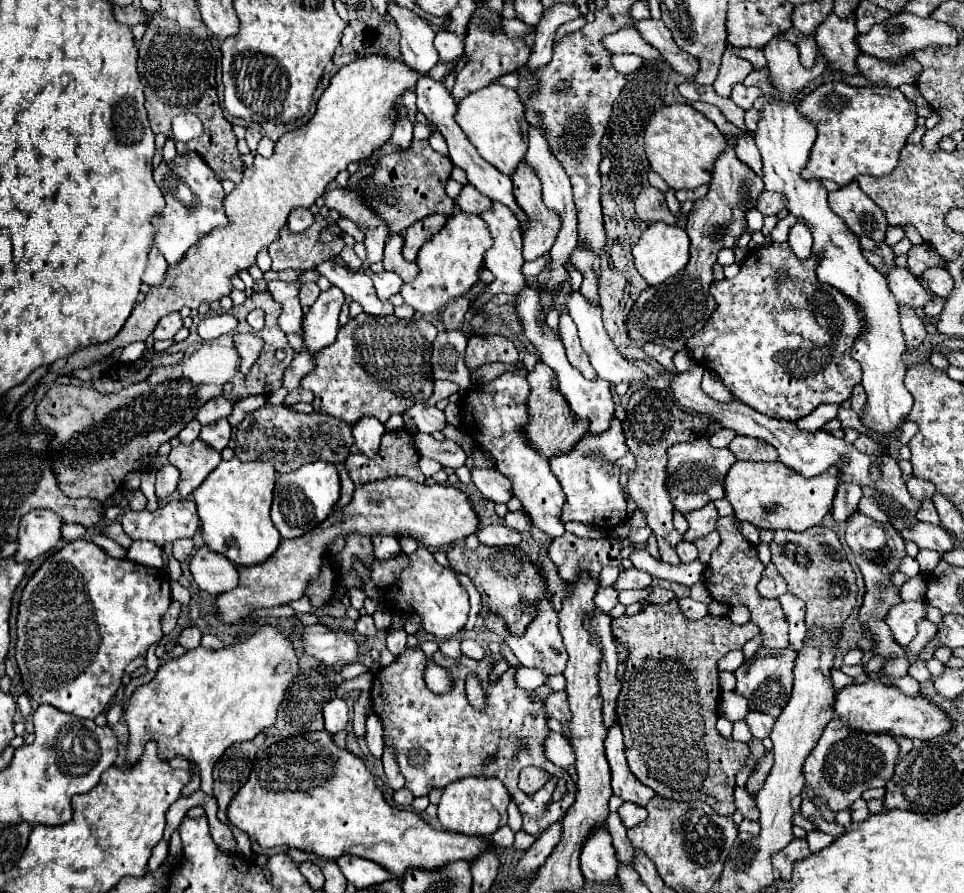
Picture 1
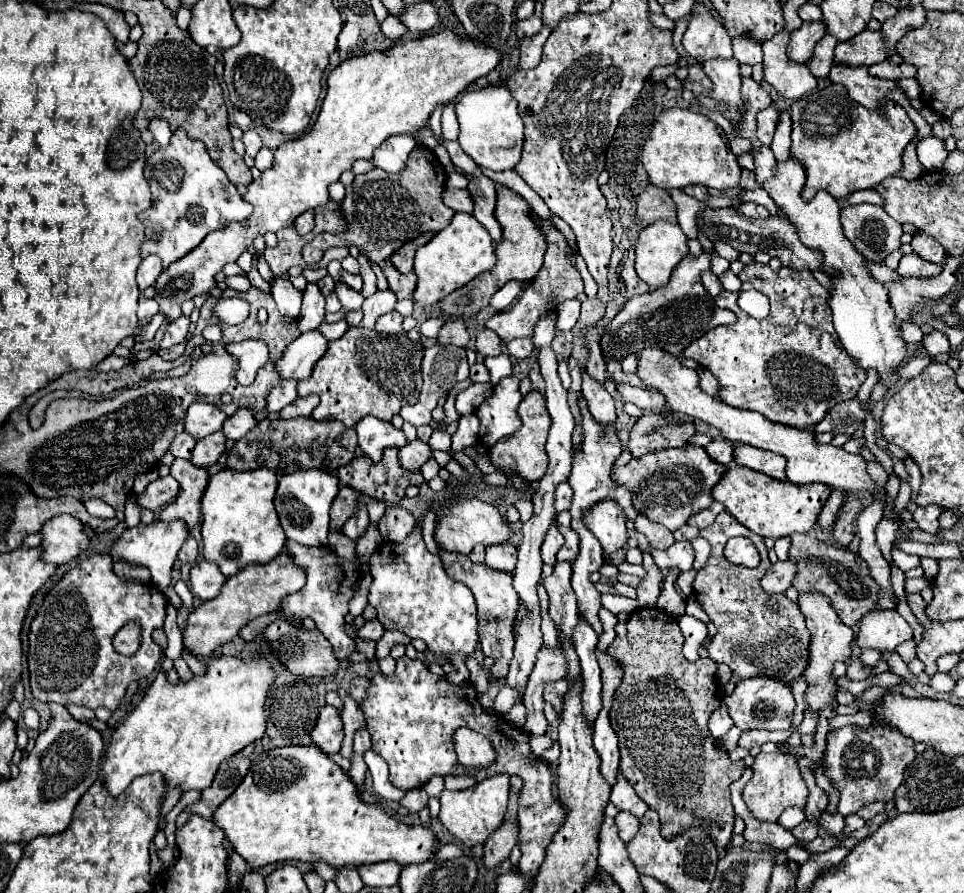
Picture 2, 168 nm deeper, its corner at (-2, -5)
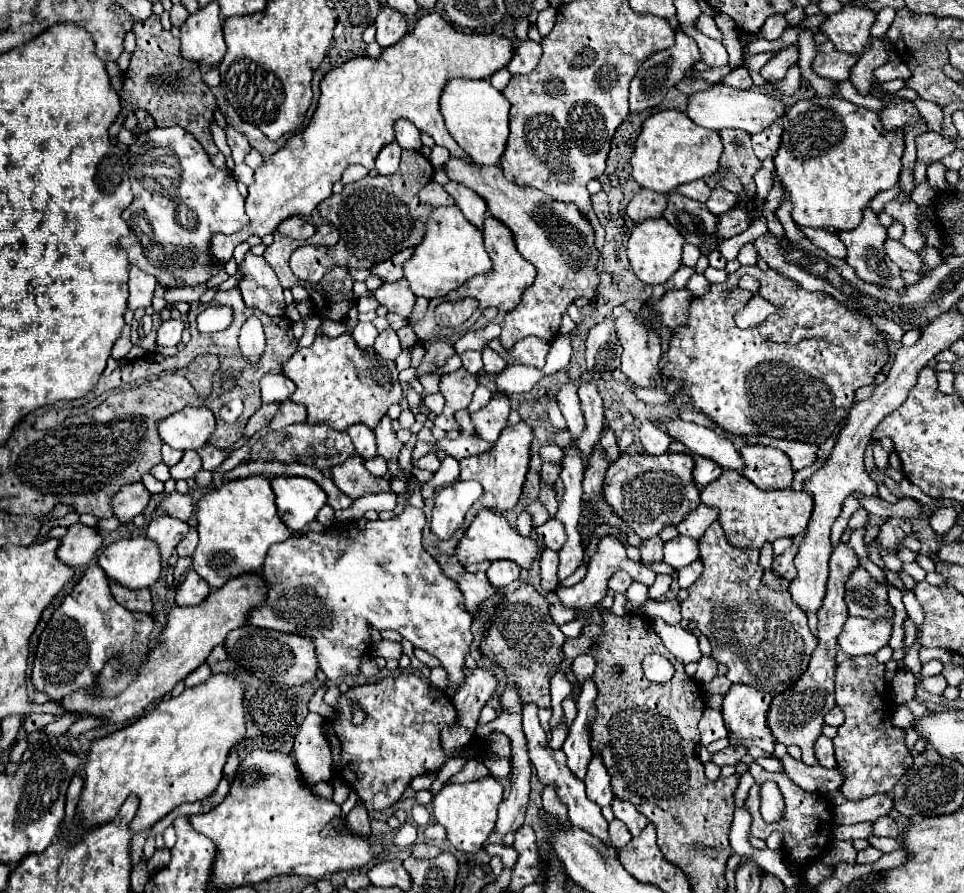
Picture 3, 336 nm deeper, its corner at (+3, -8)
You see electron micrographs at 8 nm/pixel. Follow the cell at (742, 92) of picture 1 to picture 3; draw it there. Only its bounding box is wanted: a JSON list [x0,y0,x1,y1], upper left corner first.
[722,67,752,89]

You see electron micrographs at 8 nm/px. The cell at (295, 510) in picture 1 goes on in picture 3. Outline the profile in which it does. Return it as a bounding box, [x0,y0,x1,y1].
[272,477,328,535]

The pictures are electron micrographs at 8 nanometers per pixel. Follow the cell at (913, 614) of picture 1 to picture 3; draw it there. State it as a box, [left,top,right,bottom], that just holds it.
[838,617,892,657]

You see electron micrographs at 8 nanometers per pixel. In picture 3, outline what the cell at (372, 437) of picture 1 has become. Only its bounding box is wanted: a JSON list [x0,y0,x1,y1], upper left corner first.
[348,423,378,461]

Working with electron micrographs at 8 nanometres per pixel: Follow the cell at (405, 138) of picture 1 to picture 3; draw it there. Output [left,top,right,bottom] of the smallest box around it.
[376,143,402,175]

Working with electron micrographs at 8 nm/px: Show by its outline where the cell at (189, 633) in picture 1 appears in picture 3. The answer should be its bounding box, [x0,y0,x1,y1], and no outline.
[184,663,210,687]

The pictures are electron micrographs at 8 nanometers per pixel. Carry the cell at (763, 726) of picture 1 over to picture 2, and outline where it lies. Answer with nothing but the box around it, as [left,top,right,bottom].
[739,730,791,750]

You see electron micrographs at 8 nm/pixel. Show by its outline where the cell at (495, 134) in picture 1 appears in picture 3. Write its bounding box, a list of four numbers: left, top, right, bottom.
[440,79,510,165]

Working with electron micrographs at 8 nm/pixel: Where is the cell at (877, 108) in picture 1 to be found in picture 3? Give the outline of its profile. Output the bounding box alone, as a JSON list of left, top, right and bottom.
[774,97,904,229]

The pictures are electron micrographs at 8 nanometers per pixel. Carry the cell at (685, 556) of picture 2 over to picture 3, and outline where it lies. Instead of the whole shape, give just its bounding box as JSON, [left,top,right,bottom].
[662,535,698,571]

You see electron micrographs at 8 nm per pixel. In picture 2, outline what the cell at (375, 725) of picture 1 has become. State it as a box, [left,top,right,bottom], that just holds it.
[363,750,407,800]

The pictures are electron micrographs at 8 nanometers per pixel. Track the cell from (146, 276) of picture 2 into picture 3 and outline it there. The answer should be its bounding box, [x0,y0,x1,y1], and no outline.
[128,265,156,311]

